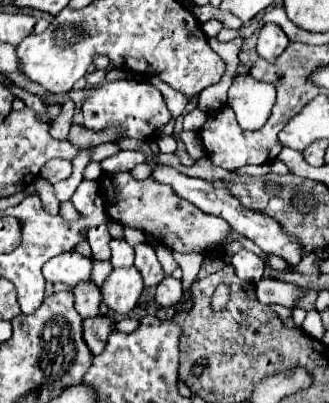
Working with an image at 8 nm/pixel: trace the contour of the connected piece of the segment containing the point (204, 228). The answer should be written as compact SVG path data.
M130 173L102 175L100 195L104 197L106 211L114 221L122 225L126 223L150 233L156 241L166 245L170 251L206 255L214 247L222 245L230 233L230 225L222 217L202 213L190 201L184 201L182 197L178 197L170 185L162 185L152 177L144 181L136 181L130 177Z

